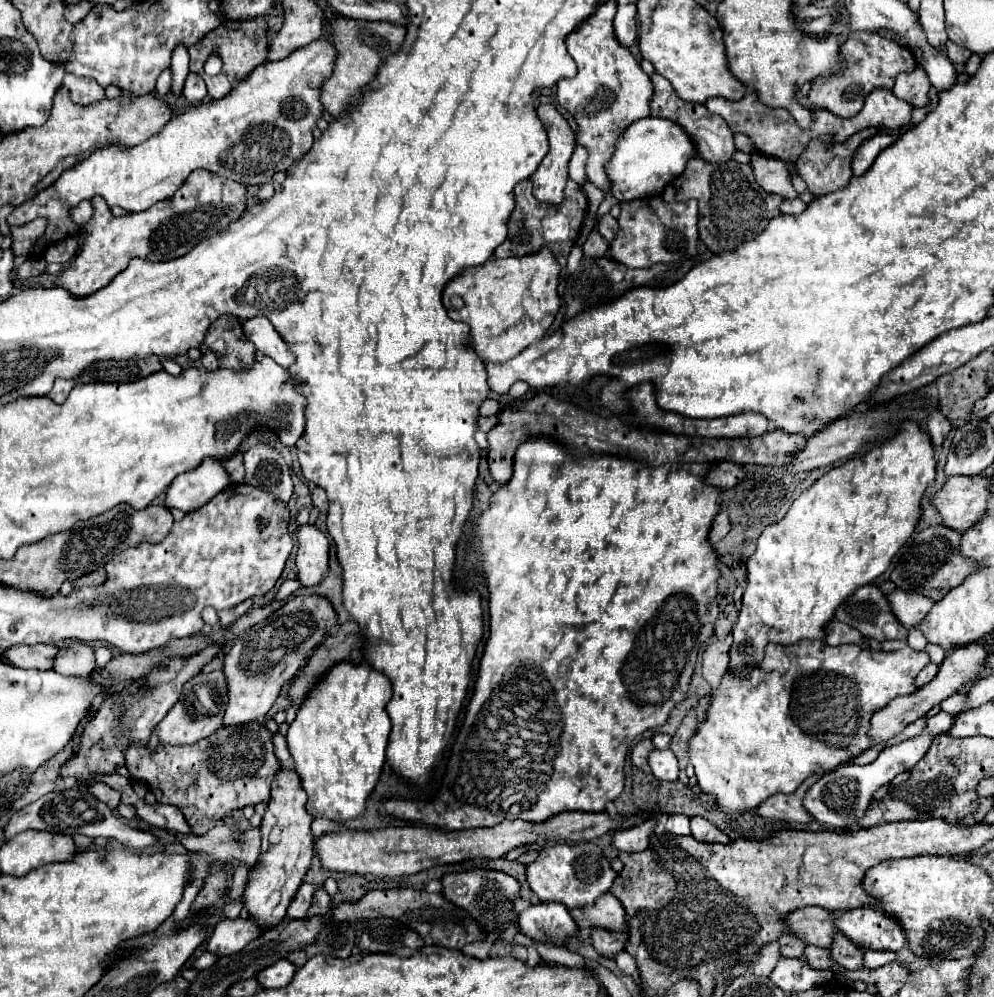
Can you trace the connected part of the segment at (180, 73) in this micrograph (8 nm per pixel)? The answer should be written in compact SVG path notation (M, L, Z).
M176 46L176 50L174 50L174 54L172 54L172 64L170 64L170 68L172 68L172 74L174 74L174 78L172 78L172 92L174 94L180 94L182 92L182 86L184 86L184 80L186 80L186 76L188 76L188 48L184 48L184 46Z

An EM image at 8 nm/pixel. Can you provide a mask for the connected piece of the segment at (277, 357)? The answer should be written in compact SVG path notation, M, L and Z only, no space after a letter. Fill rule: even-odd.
M254 316L242 324L244 334L250 342L254 342L256 350L264 356L270 356L280 366L288 368L294 364L294 354L286 346L286 340L274 330L266 316Z

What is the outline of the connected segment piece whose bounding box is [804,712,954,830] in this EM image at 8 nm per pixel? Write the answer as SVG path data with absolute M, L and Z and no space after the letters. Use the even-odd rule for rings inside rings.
M940 712L940 714L932 716L932 718L928 718L928 726L920 736L904 740L900 744L894 744L894 746L882 750L880 756L874 762L864 764L864 766L848 764L848 766L842 766L842 768L838 768L834 772L828 772L826 776L822 776L808 790L808 794L804 798L806 810L810 810L812 818L816 822L820 822L820 824L828 824L830 828L840 828L840 830L854 830L858 826L858 820L866 814L874 792L878 788L882 788L884 784L888 784L900 772L910 770L926 754L934 734L940 734L942 730L948 730L952 726L952 722L954 722L954 714Z

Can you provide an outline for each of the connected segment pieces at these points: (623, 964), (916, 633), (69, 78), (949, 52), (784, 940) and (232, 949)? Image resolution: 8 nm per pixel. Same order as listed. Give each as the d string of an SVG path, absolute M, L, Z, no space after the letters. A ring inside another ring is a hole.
M622 952L622 954L616 958L616 964L618 964L618 968L620 968L624 974L634 974L634 972L636 972L636 962L634 962L634 958L632 958L628 952Z
M912 626L912 630L910 630L908 644L910 644L910 648L914 648L914 650L924 650L924 646L926 646L926 638L924 638L924 634L922 634L916 626Z
M68 72L64 76L64 86L70 90L70 96L76 104L90 104L90 102L98 102L98 100L106 98L104 88L94 78L74 76Z
M946 42L946 56L954 62L954 64L966 64L970 58L970 50L954 44L954 42Z
M784 934L778 940L778 944L780 944L782 956L802 956L804 948L806 948L806 942L794 934Z
M224 918L212 932L208 940L208 950L218 956L230 956L248 946L254 938L258 938L262 928L254 918Z

